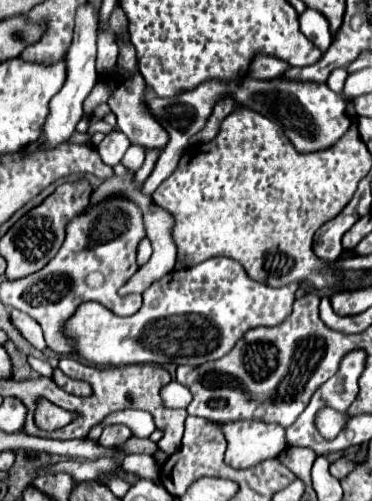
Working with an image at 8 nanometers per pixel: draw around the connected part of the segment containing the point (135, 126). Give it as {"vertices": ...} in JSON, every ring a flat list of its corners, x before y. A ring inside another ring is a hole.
{"vertices":[[136,73,132,79,114,89,108,105,118,119,118,129,130,139,130,143,148,149,162,149,168,143,168,133,146,109,144,91,146,81,140,73]]}

